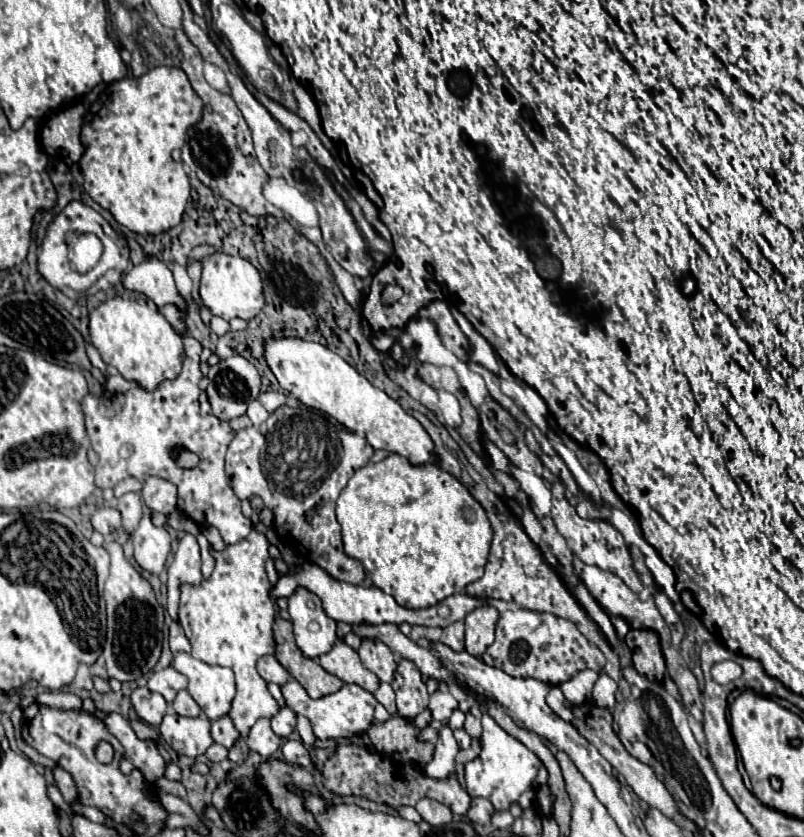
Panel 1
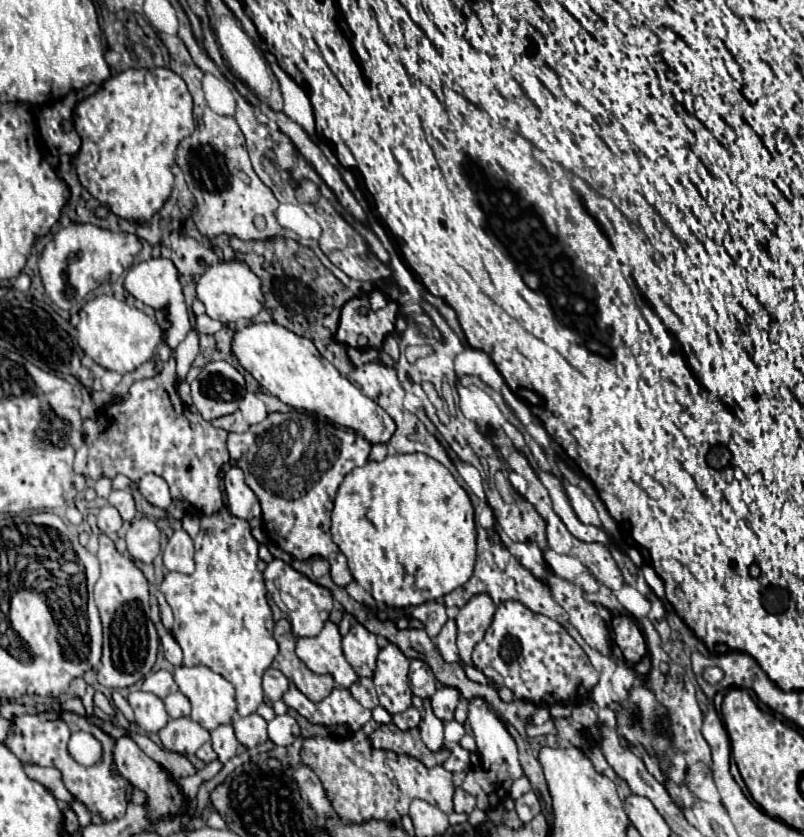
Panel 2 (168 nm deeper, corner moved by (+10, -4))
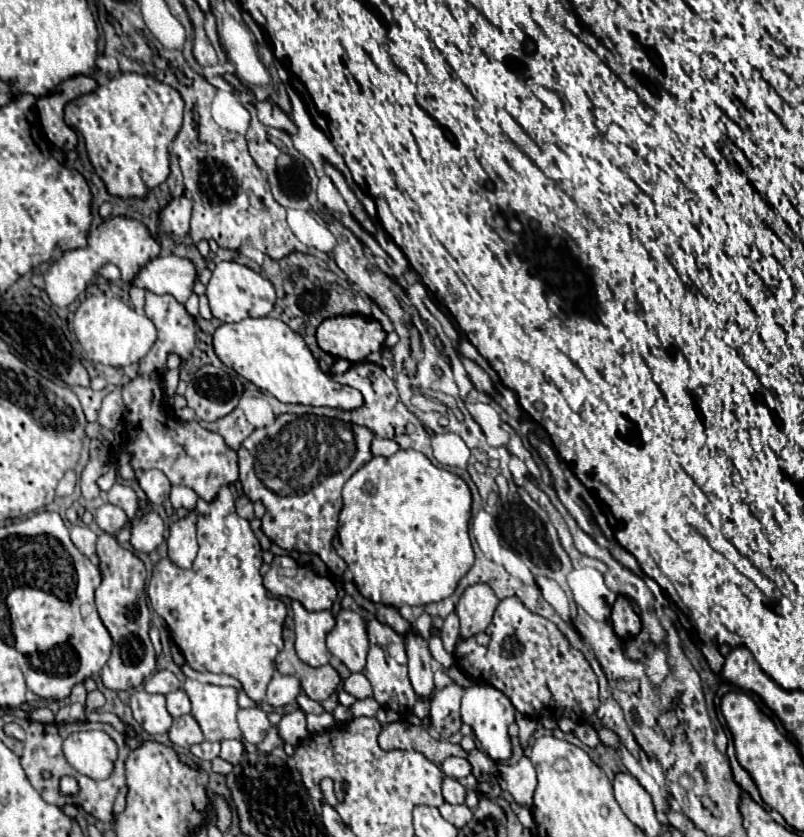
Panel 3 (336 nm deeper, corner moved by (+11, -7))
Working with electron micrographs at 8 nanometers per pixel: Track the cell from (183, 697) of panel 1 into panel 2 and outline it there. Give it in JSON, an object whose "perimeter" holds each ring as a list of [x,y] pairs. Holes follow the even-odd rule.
{"perimeter":[[[175,691],[175,693],[167,695],[167,697],[163,699],[163,703],[165,703],[165,709],[167,709],[169,717],[173,717],[173,719],[177,719],[177,717],[187,717],[189,711],[191,711],[189,699],[187,699],[181,691]]]}

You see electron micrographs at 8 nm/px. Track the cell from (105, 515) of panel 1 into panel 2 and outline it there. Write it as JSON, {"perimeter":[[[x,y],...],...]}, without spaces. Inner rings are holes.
{"perimeter":[[[105,505],[103,509],[99,509],[97,513],[97,525],[99,529],[105,533],[105,535],[113,535],[121,529],[123,525],[123,519],[121,515],[117,513],[117,509],[113,509],[113,505]]]}

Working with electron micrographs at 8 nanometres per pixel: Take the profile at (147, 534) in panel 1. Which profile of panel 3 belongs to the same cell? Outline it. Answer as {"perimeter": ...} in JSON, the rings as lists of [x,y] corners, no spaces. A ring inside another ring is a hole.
{"perimeter":[[[156,512],[142,516],[140,522],[132,526],[130,544],[134,546],[136,552],[150,554],[162,544],[162,540],[164,540],[164,522]]]}

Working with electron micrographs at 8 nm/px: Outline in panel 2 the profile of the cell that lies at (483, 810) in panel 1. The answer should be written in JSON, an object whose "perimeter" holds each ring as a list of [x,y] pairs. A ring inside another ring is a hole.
{"perimeter":[[[457,787],[453,795],[453,805],[457,813],[471,813],[475,809],[475,797],[465,793],[461,787]]]}

